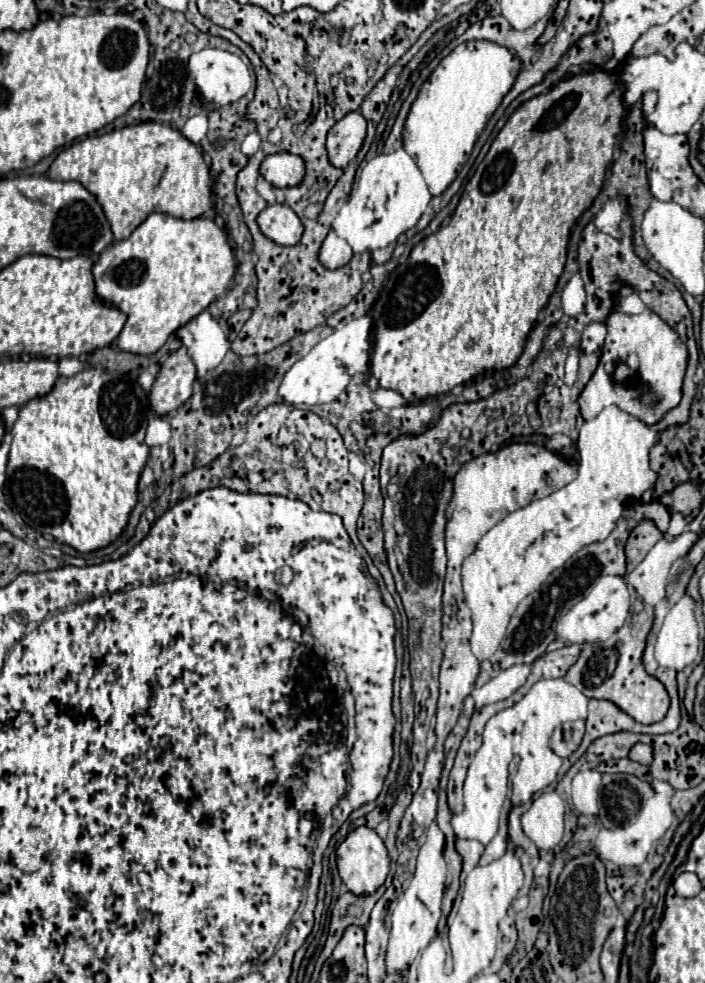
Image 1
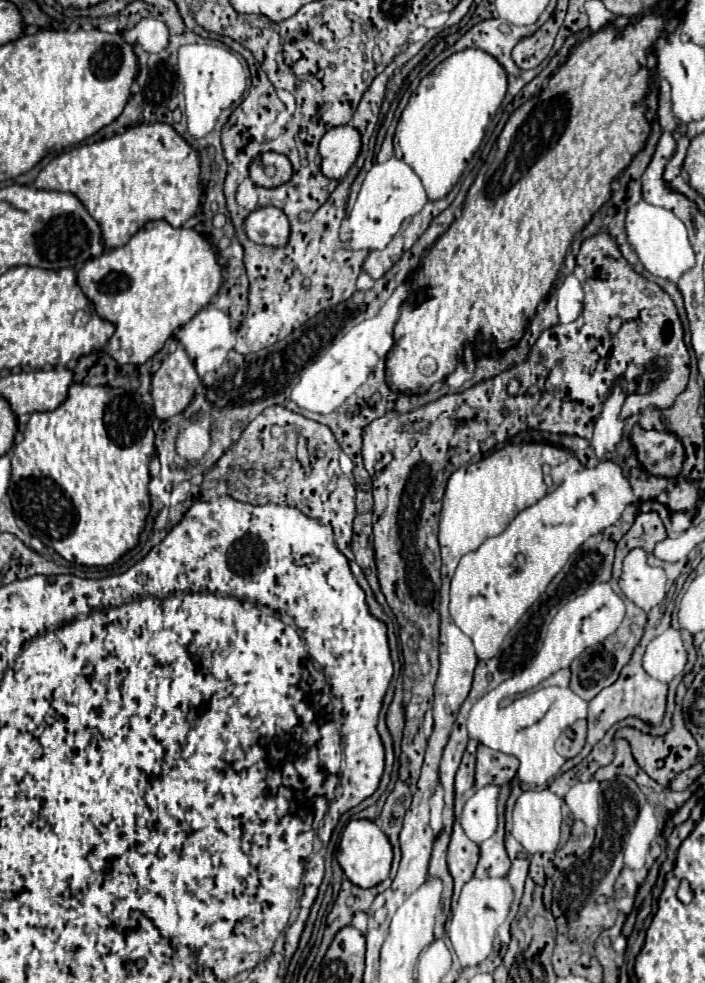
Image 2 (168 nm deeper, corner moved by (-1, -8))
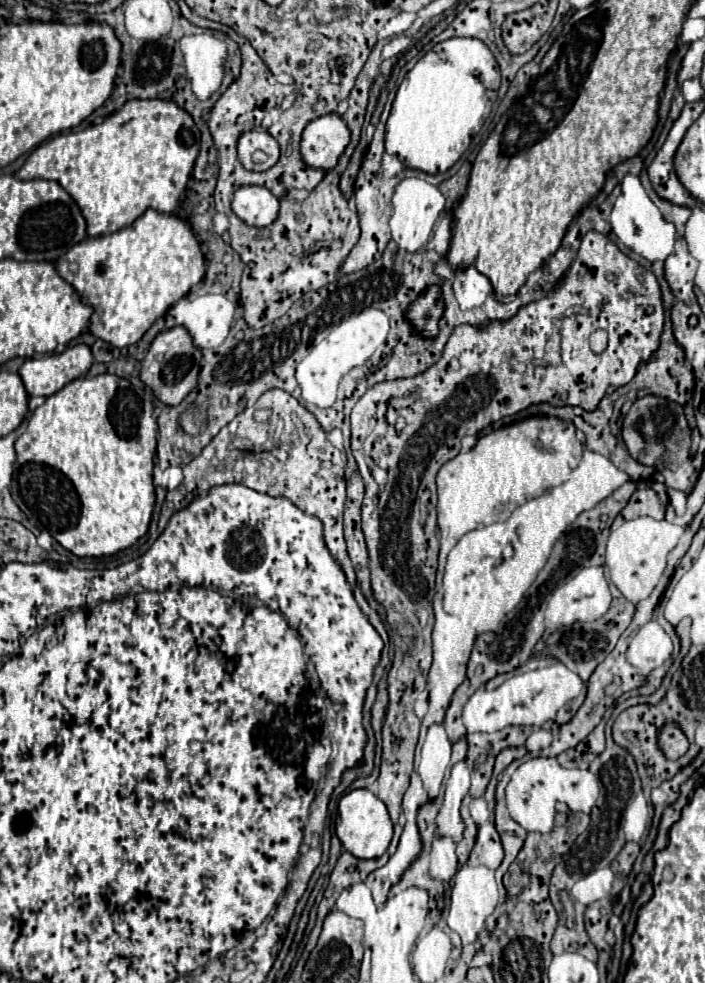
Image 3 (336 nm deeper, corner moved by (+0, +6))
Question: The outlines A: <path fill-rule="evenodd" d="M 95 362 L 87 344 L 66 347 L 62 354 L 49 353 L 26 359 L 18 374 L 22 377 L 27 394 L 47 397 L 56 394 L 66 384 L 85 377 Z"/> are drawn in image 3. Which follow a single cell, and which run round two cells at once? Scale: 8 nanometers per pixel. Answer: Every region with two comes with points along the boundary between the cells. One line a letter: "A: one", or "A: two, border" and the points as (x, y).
A: one

